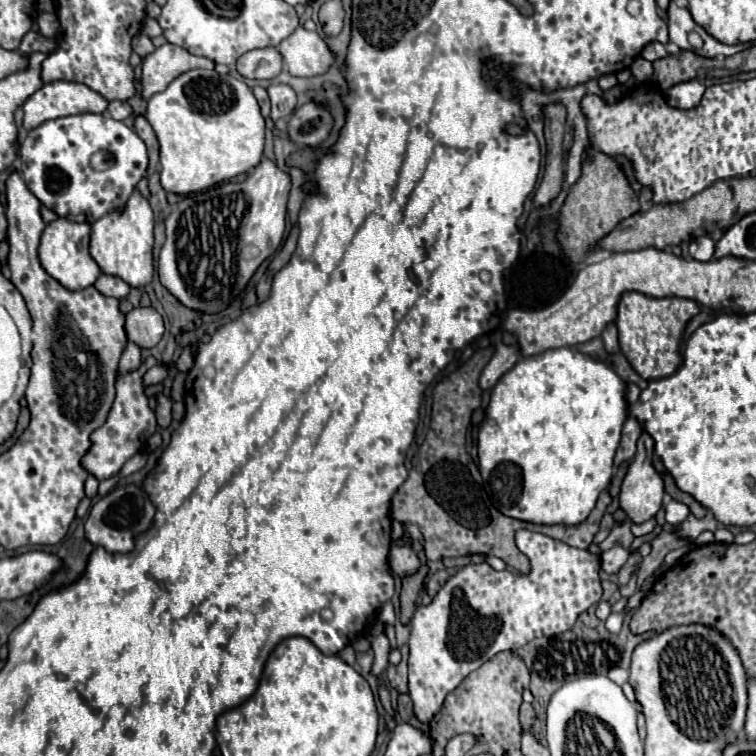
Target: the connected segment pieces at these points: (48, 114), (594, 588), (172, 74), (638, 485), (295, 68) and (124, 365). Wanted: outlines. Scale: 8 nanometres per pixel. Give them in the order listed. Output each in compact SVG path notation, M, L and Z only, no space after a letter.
M53 81L27 97L23 105L23 127L29 131L57 117L79 113L105 113L107 107L109 101L83 83Z
M527 529L516 532L515 543L531 561L531 571L527 575L515 575L507 569L495 571L487 563L469 563L457 569L457 573L447 579L447 583L437 591L429 605L415 611L409 633L409 695L413 699L415 715L419 721L429 723L433 715L441 709L445 695L451 693L483 661L507 649L517 651L535 637L563 633L575 625L577 617L583 611L599 603L603 589L599 579L597 555Z
M163 43L153 53L143 59L143 77L141 95L149 99L155 93L161 93L175 77L191 69L215 69L215 63L207 57L191 55L187 49Z
M643 431L637 443L635 461L631 463L623 479L619 495L621 509L635 525L653 519L663 503L663 481L651 465L651 455L653 455L653 441Z
M301 25L287 41L281 41L279 53L283 55L289 73L295 77L317 77L331 69L337 55L329 49L317 31L307 31Z
M129 343L119 361L119 375L129 373L131 369L137 369L139 365L141 365L141 349L135 343Z

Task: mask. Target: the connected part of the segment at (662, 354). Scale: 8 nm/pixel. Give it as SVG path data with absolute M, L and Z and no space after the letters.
M625 293L619 301L617 329L619 345L631 367L647 381L663 379L673 375L681 365L681 341L687 329L687 323L701 313L701 307L691 299L665 297L655 299L641 293Z

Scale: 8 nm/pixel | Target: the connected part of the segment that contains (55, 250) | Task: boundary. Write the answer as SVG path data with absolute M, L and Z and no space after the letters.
M55 219L51 221L43 235L39 245L39 259L43 269L57 279L67 289L85 289L95 283L95 279L101 275L101 269L89 255L89 239L91 239L91 225L89 223L73 223L67 219Z

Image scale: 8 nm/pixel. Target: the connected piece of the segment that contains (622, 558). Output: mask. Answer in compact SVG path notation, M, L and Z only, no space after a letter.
M613 547L609 551L603 551L601 553L601 569L605 573L609 573L609 575L611 573L617 573L625 565L627 557L629 557L629 553L623 547Z

